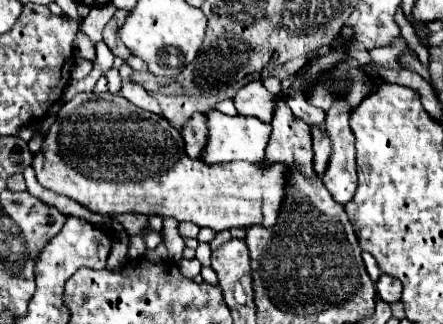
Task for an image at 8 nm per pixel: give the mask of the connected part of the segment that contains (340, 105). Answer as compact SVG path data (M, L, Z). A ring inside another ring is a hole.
M338 96L334 100L334 104L330 106L330 110L326 112L326 120L324 120L328 138L332 144L332 154L330 154L326 172L324 172L324 184L328 186L328 192L332 194L332 198L340 204L348 204L348 200L352 200L352 194L356 190L356 164L354 164L356 150L354 150L354 134L352 134L350 124L348 124L350 112L352 112L350 102L344 96Z

